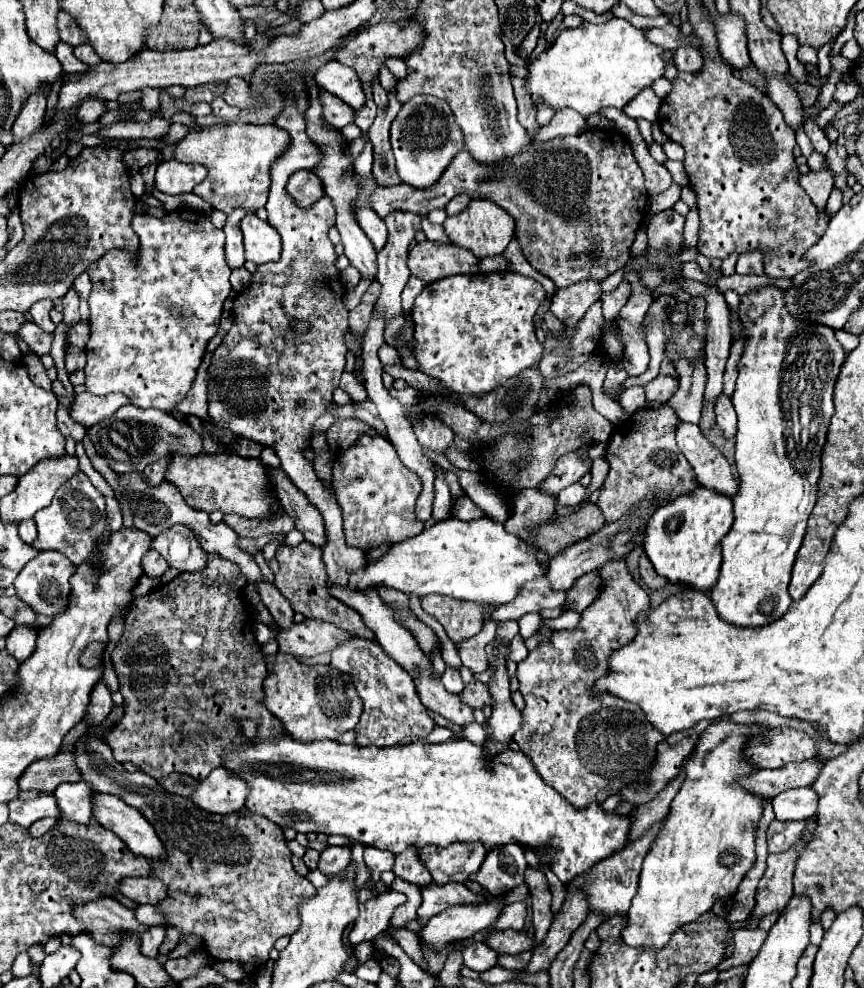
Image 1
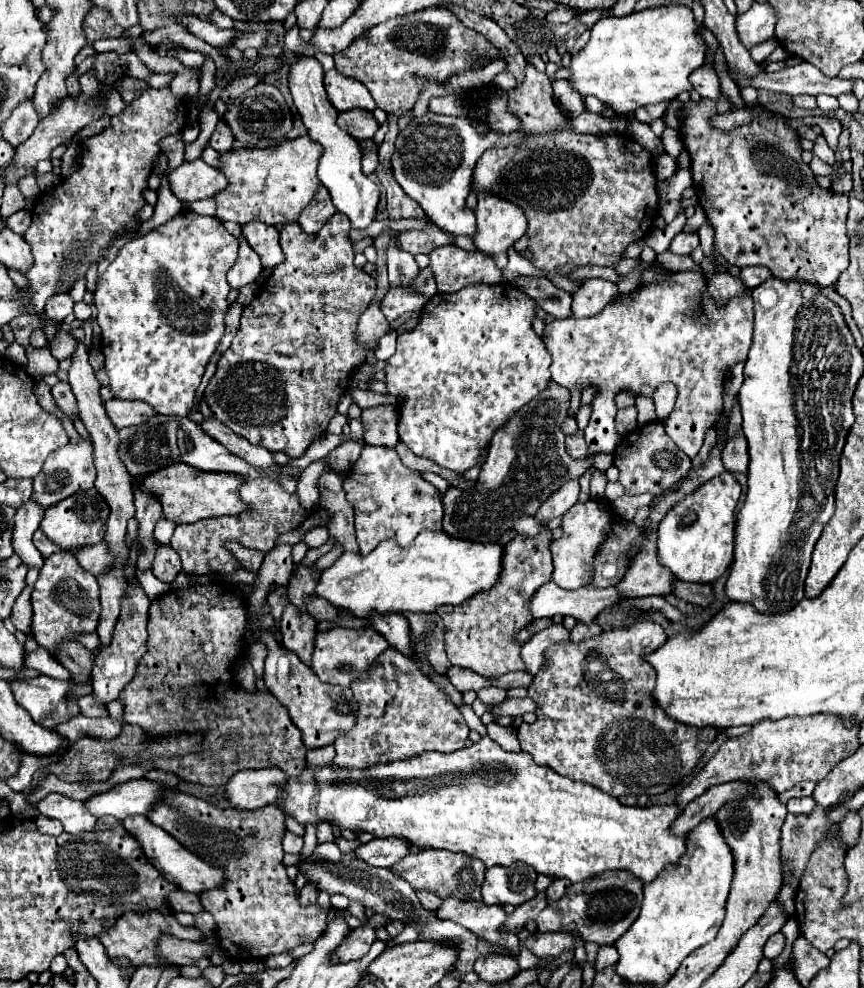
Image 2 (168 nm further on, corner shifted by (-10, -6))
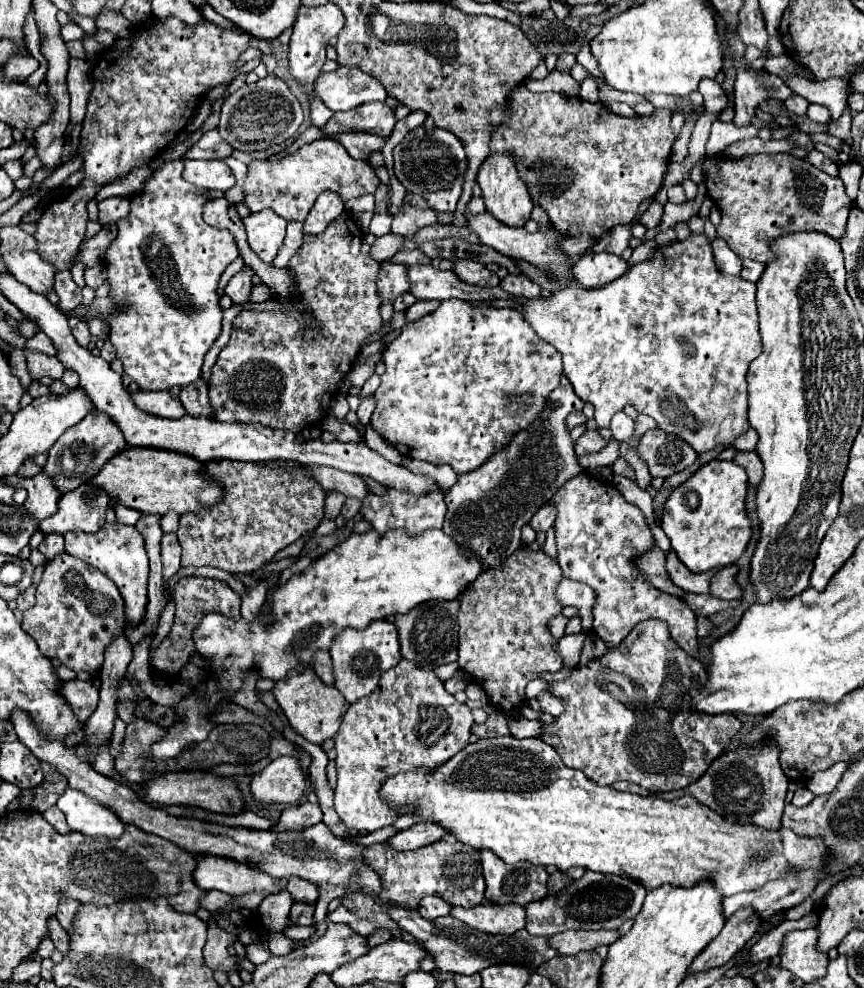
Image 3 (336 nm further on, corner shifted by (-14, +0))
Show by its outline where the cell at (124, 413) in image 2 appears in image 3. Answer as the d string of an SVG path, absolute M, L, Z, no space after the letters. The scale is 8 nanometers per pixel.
M134 392L132 394L134 404L138 404L138 408L142 408L144 412L150 412L154 416L162 416L162 418L182 418L186 416L186 408L182 406L182 402L174 396L170 396L170 392Z

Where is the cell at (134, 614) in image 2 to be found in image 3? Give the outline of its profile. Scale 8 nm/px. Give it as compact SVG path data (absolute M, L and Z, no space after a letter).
M104 524L98 532L88 534L88 532L66 532L66 552L74 558L80 558L106 576L114 580L118 590L122 592L122 598L126 600L126 616L128 616L128 626L132 628L142 620L142 612L146 610L146 584L148 584L148 556L144 550L144 538L134 526L124 526L124 524Z

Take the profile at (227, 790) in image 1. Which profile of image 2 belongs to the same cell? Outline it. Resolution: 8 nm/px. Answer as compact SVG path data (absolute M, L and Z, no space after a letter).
M278 768L240 770L226 784L226 800L236 810L258 810L276 800L286 774Z

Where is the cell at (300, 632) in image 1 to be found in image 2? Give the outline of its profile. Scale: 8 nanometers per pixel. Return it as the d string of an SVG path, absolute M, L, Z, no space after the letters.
M334 626L330 630L318 632L314 638L314 652L312 652L312 664L310 668L314 674L328 684L342 684L350 686L350 682L358 680L368 666L374 662L374 658L388 648L388 642L374 632L372 628L364 630L354 630L354 628L344 628L344 626Z

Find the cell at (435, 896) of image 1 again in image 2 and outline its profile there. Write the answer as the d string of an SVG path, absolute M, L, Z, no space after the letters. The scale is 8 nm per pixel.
M458 898L442 900L442 906L434 912L440 920L452 920L478 938L484 938L492 946L500 946L510 956L520 958L520 942L516 934L500 934L506 922L506 912L502 906L488 906L484 902L462 902Z

